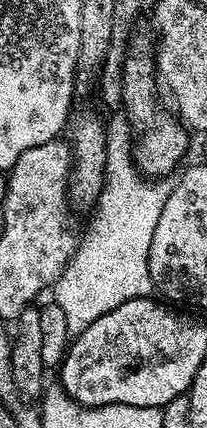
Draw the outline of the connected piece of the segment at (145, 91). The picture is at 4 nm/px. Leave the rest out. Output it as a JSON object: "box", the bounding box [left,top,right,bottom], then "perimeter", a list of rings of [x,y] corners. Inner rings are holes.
{"box":[121,32,189,180],"perimeter":[[[139,32],[127,44],[123,58],[121,106],[132,127],[137,131],[137,141],[133,146],[135,165],[141,175],[152,180],[174,175],[180,169],[179,161],[187,154],[187,137],[189,137],[187,127],[178,118],[174,116],[166,118],[165,115],[159,114],[159,102],[155,99],[155,90],[157,94],[153,42]]]}

